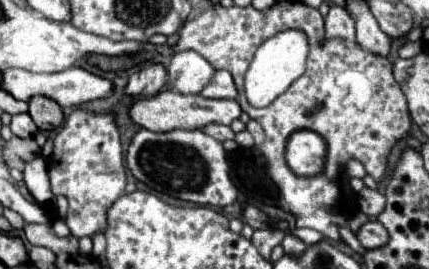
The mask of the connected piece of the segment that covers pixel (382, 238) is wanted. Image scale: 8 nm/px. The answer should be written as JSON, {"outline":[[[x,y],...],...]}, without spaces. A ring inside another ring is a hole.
{"outline":[[[369,220],[367,224],[361,226],[361,230],[357,232],[357,238],[359,238],[363,248],[375,250],[375,248],[381,248],[381,246],[385,246],[389,242],[389,232],[385,230],[383,224]]]}

